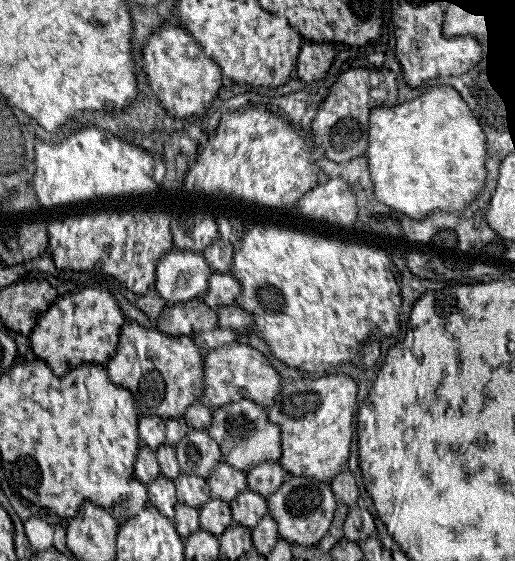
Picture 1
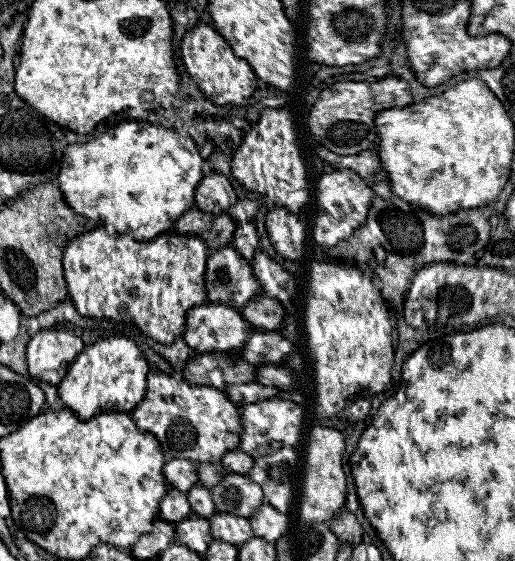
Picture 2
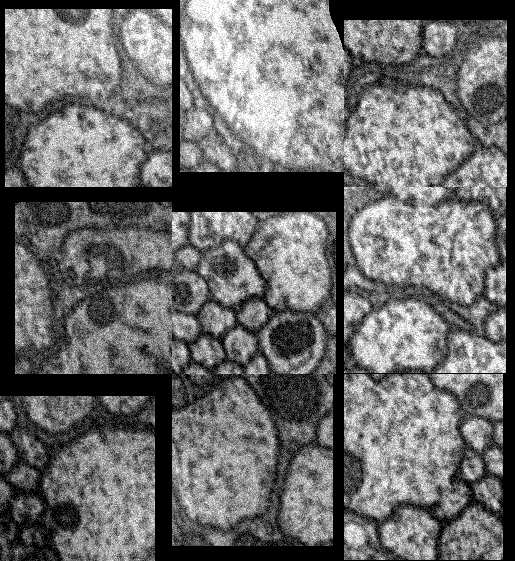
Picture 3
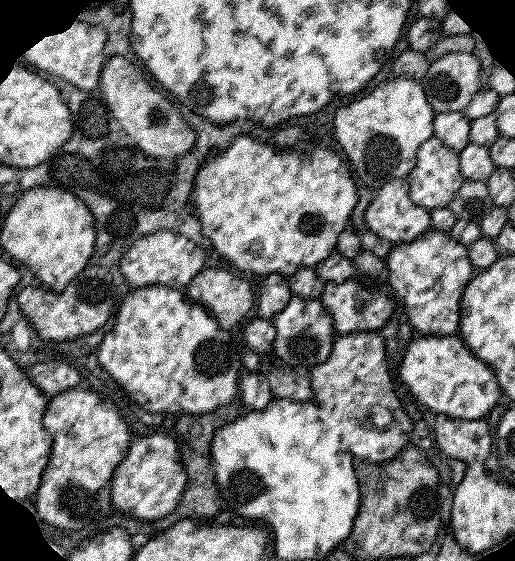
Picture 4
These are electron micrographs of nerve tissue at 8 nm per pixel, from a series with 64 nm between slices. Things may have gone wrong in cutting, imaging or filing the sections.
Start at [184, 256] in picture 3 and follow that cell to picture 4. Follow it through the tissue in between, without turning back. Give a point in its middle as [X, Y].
[442, 218]

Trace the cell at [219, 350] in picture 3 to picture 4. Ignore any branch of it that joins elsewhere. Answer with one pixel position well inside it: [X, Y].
[506, 152]

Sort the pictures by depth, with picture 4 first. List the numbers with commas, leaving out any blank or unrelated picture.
4, 1, 2, 3

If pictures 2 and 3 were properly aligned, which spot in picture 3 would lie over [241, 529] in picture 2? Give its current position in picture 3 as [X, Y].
[190, 324]

